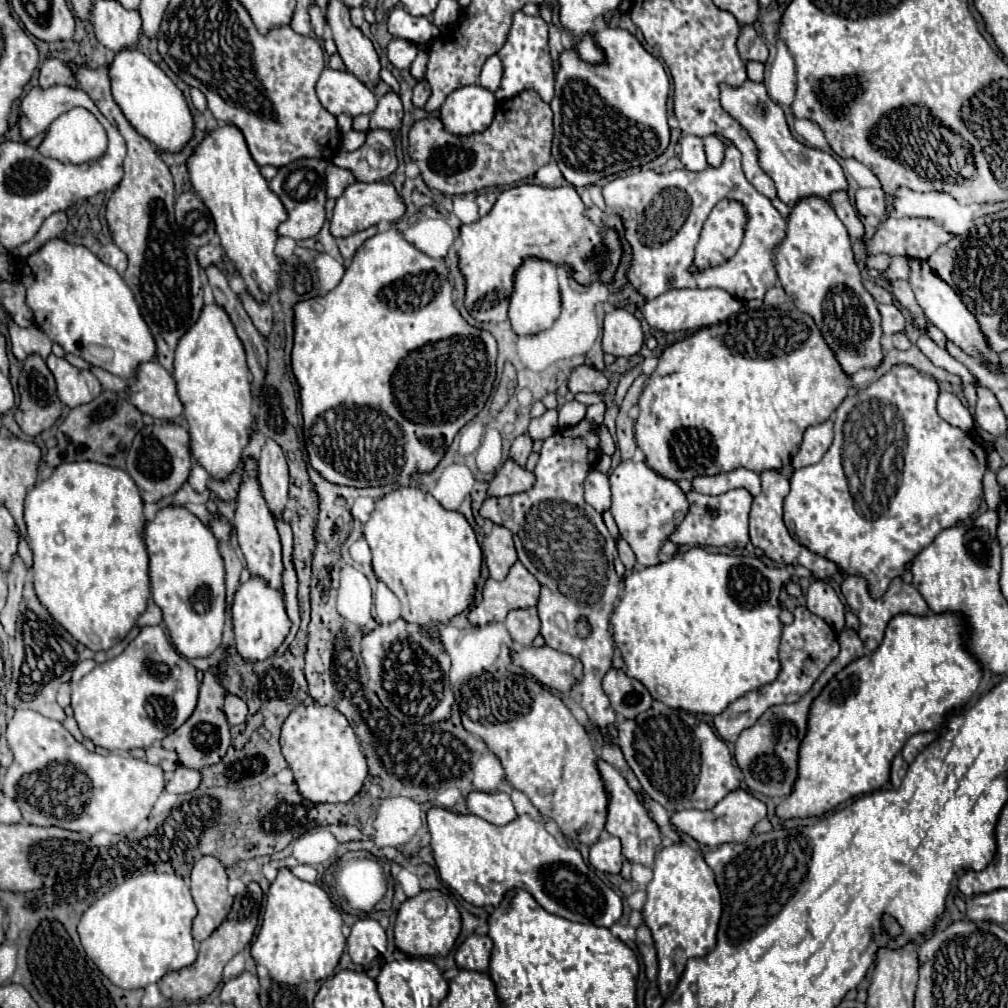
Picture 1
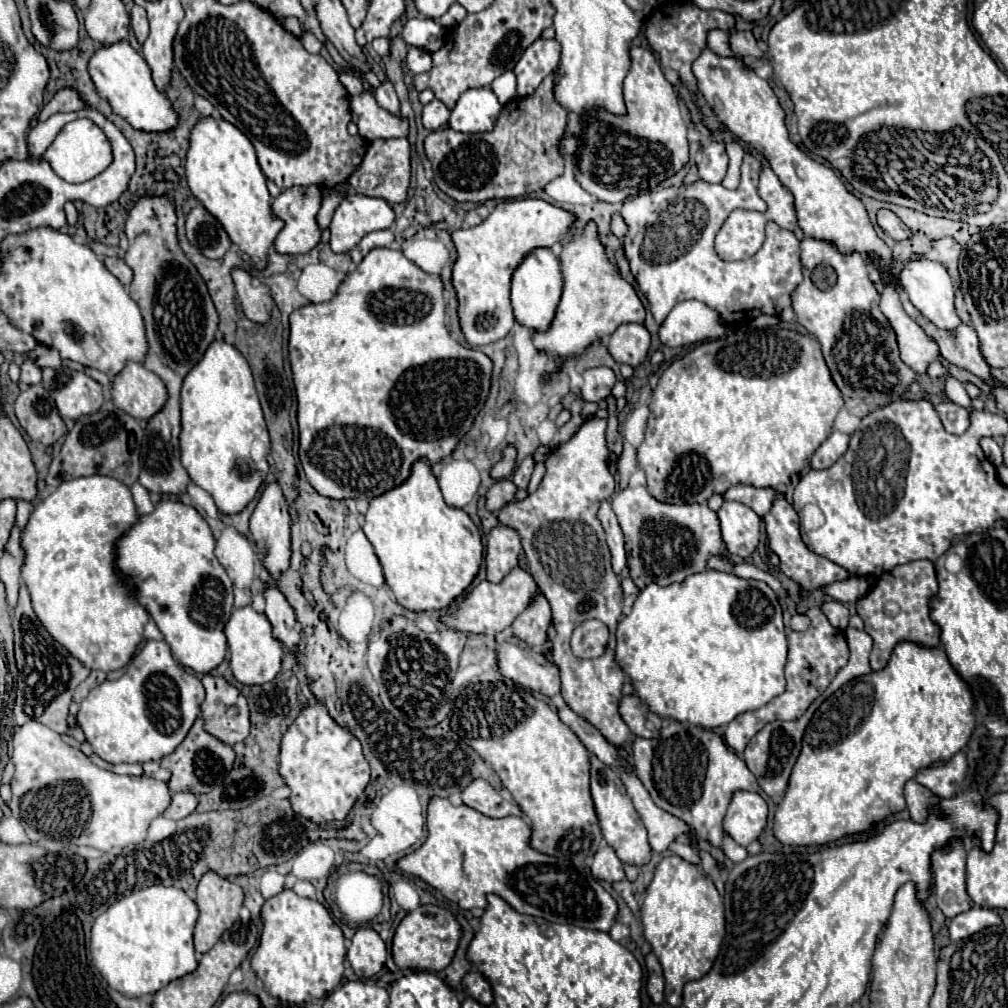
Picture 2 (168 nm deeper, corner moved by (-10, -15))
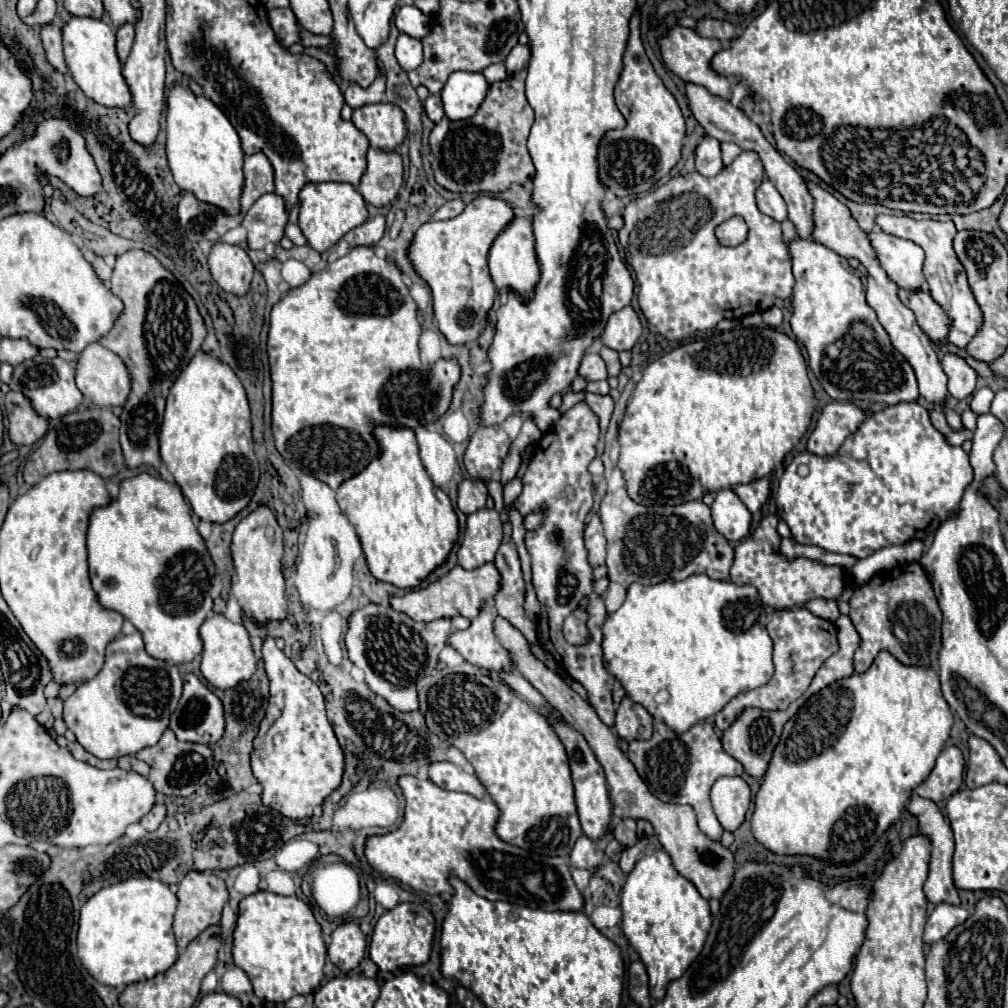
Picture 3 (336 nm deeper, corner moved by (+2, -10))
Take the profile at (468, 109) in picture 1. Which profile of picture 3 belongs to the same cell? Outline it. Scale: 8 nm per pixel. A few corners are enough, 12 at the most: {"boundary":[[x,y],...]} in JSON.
{"boundary":[[454,72],[440,92],[450,120],[468,120],[490,86],[480,72]]}

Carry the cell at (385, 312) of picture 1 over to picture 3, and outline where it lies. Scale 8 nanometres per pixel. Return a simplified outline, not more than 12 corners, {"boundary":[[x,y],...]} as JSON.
{"boundary":[[356,246],[274,304],[278,452],[338,490],[378,424],[428,426],[396,262]]}

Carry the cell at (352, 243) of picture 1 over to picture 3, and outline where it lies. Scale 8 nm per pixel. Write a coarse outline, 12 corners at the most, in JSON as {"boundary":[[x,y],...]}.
{"boundary":[[384,216],[352,228],[344,240],[350,248],[374,246],[384,236]]}

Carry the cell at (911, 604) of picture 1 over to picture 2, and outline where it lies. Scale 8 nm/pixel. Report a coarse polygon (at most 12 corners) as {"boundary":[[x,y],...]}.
{"boundary":[[904,563],[858,599],[872,671],[900,641],[940,645],[934,563]]}

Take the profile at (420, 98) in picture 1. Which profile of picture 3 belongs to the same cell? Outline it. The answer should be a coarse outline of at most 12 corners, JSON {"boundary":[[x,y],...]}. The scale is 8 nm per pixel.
{"boundary":[[430,94],[424,102],[424,112],[432,122],[444,118],[440,96]]}

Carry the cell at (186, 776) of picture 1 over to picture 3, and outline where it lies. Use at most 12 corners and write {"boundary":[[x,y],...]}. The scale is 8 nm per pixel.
{"boundary":[[166,806],[154,808],[140,822],[144,828],[156,830],[166,818]]}

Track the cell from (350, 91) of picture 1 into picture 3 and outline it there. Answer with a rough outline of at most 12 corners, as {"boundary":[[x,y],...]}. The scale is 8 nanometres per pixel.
{"boundary":[[366,104],[352,124],[372,148],[396,150],[406,138],[394,104]]}

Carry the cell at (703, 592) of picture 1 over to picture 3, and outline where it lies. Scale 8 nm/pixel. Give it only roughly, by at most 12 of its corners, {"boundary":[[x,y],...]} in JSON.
{"boundary":[[632,584],[604,666],[684,732],[772,678],[760,594]]}

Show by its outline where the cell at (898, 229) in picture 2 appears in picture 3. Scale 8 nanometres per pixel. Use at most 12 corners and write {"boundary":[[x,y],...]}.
{"boundary":[[876,216],[926,252],[930,294],[952,318],[948,342],[974,338],[982,312],[952,250],[954,224]]}

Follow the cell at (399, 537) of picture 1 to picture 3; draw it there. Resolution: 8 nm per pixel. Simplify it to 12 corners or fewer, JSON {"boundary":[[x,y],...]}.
{"boundary":[[414,432],[336,492],[372,576],[414,590],[460,524]]}

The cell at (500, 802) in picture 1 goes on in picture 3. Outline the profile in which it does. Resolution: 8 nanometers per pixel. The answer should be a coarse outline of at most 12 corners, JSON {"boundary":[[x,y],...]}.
{"boundary":[[450,762],[432,764],[428,778],[444,790],[486,796],[476,776]]}

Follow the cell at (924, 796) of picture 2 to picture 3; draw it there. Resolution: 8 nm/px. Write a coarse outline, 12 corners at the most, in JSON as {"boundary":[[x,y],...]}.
{"boundary":[[910,796],[906,810],[932,844],[924,894],[960,904],[952,882],[954,838],[940,808]]}

